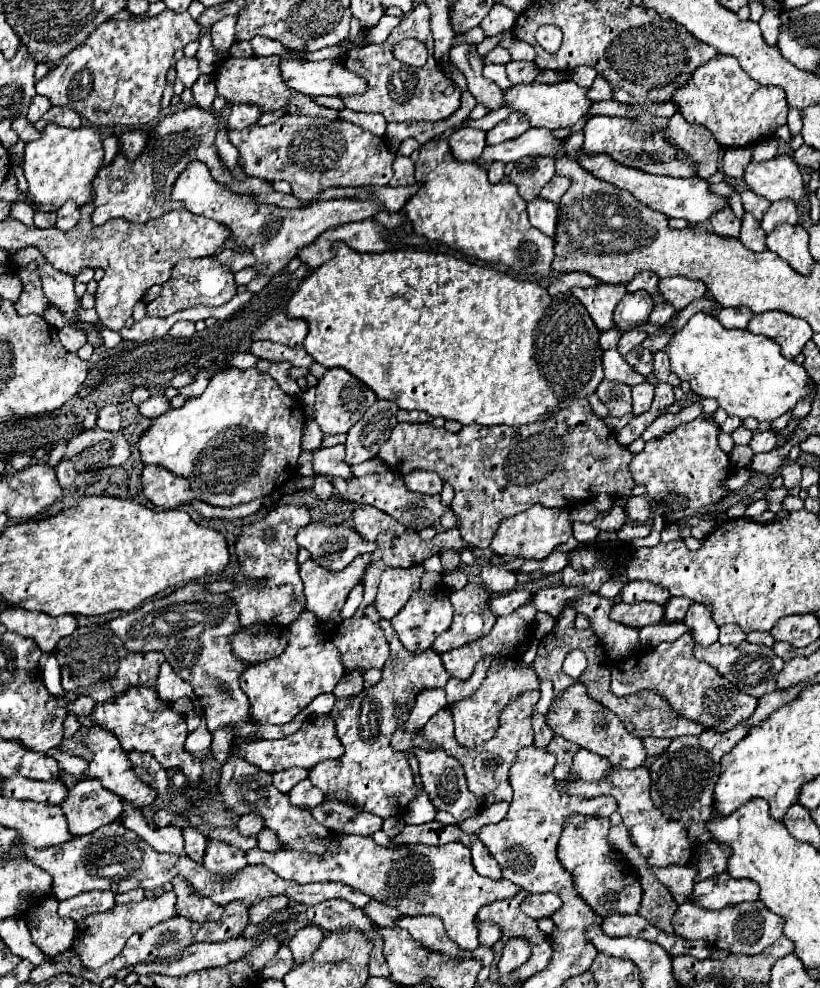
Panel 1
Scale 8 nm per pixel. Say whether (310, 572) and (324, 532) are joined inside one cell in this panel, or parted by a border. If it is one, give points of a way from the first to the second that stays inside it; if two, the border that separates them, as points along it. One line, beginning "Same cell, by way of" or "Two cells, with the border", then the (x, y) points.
Two cells, with the border (309, 558), (331, 571), (342, 571), (358, 555), (364, 555), (364, 553), (371, 554)

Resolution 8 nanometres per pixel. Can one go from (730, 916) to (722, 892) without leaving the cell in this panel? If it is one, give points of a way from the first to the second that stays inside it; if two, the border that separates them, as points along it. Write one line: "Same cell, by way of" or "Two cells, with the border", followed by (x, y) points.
Two cells, with the border (690, 900), (692, 903), (697, 903), (700, 907), (709, 910), (718, 910), (730, 905), (737, 905), (738, 903), (759, 900)

